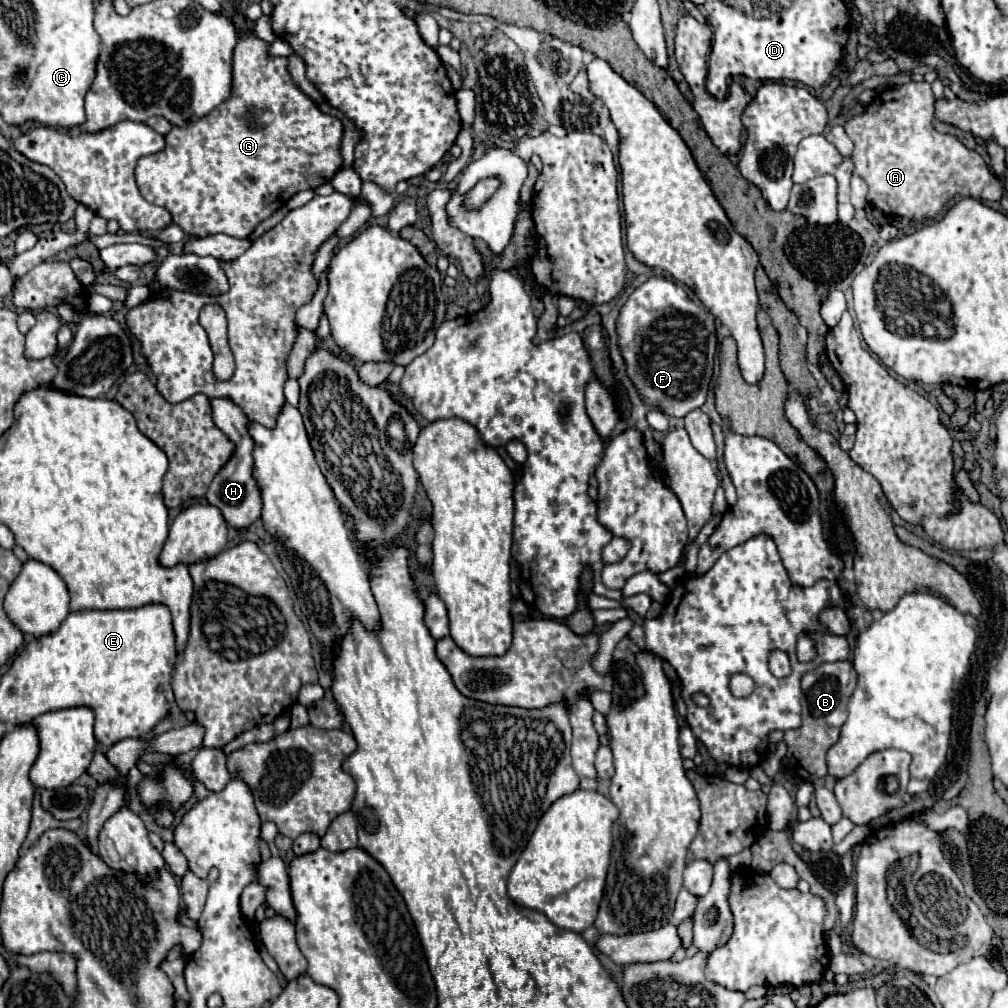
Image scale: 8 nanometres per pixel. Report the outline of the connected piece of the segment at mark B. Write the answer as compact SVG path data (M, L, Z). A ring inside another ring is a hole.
M849 660L845 662L823 662L815 670L803 674L801 690L803 690L803 724L797 730L785 732L787 744L787 762L795 768L795 772L807 780L817 782L825 778L827 750L839 740L841 726L847 720L847 704L855 692L857 674Z

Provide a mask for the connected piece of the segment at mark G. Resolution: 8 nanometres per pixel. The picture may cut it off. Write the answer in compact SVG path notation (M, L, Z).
M233 6L231 10L227 10L227 16L231 18L231 22L235 26L239 26L239 40L237 40L237 46L233 50L233 86L231 86L231 96L223 104L219 104L215 110L211 110L207 116L197 118L197 120L189 120L185 126L173 126L171 132L165 134L165 148L155 152L155 154L141 156L139 162L137 162L137 168L135 168L135 178L137 178L137 186L139 186L141 196L147 202L155 204L155 206L167 208L171 212L171 216L173 216L173 222L177 226L181 226L183 232L187 236L191 236L191 238L207 238L207 236L213 236L213 234L227 234L227 236L233 236L233 238L249 238L253 228L259 222L263 222L265 218L269 218L273 212L277 212L281 208L281 204L285 204L293 194L331 182L333 174L343 164L343 158L341 158L343 124L341 124L341 120L321 112L317 108L317 104L307 94L303 94L299 90L299 86L295 86L295 82L293 82L293 78L289 74L289 68L287 68L289 60L285 56L271 56L269 54L271 44L261 40L259 36L255 36L255 32L253 32L255 30L255 22L249 20L241 8Z

